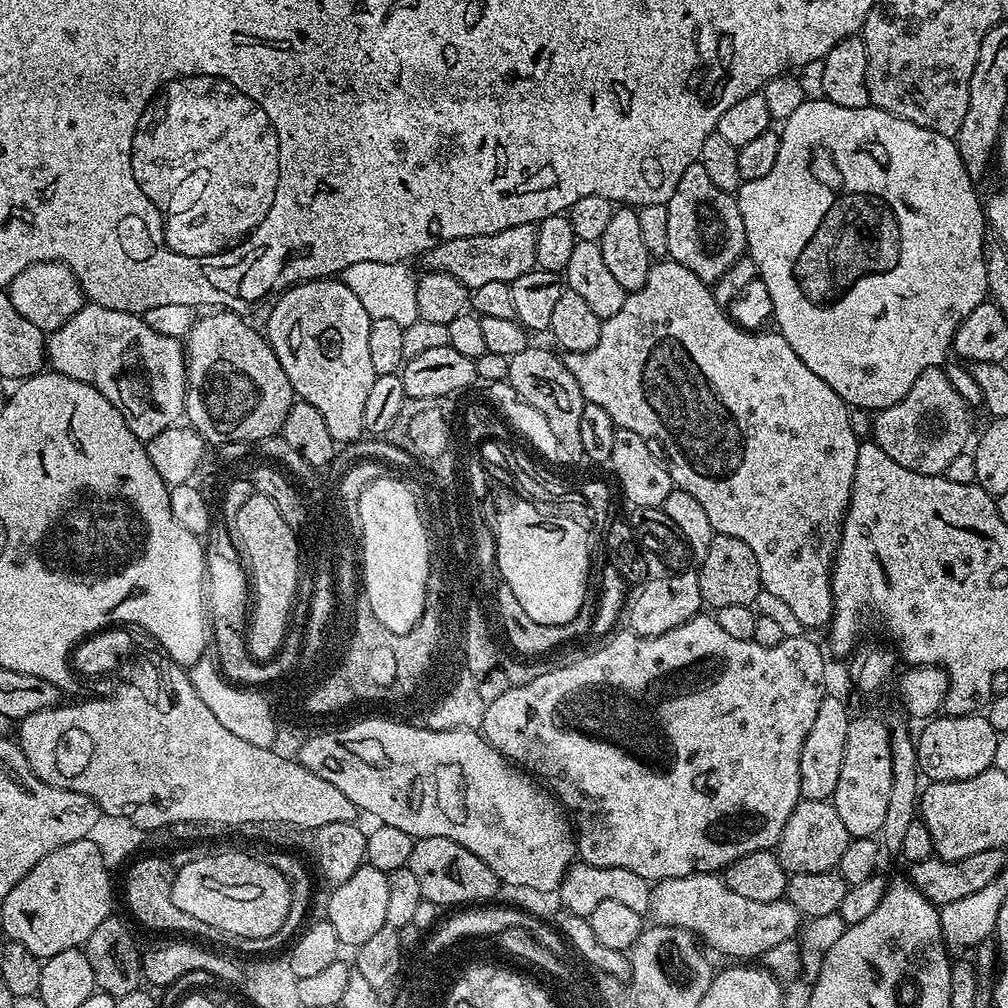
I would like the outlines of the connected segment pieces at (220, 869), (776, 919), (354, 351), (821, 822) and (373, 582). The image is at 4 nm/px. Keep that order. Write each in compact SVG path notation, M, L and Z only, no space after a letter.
M244 852L200 856L181 868L179 865L172 877L172 901L178 910L206 922L213 933L225 932L251 942L267 938L282 926L290 909L291 892L290 881L274 864Z
M695 872L682 878L655 881L650 916L656 924L695 932L709 949L717 948L722 955L736 956L732 958L740 962L751 961L751 956L763 958L774 946L793 939L802 928L800 912L788 900L753 902L751 898L741 898L726 886L723 875L715 872Z
M340 278L305 280L302 284L293 284L291 288L281 291L275 300L276 305L268 312L266 339L278 362L282 362L282 370L286 370L286 378L290 378L293 393L322 413L326 427L330 429L330 438L334 438L337 445L354 443L359 436L365 435L362 413L366 410L370 386L374 386L377 378L370 363L368 343L372 317L366 314L362 302L358 302L350 286L346 286Z
M805 800L794 806L786 826L782 830L782 838L778 845L778 855L789 873L831 872L839 869L842 854L846 854L846 846L850 837L842 818L838 818L838 810L827 800Z
M381 474L377 480L373 480L362 489L360 498L356 502L354 509L355 515L358 514L358 523L361 526L360 550L362 553L362 587L366 590L369 599L370 610L374 614L374 618L378 618L378 622L382 622L382 626L386 626L386 630L394 630L394 634L406 634L410 631L419 620L424 617L424 607L427 604L428 579L430 578L431 564L433 562L433 545L430 543L429 525L424 525L424 520L420 517L420 508L416 505L416 496L403 484L400 480L388 474Z

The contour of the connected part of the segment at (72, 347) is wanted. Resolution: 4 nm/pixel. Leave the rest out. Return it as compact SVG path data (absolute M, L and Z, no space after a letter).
M86 302L66 323L46 336L51 371L94 386L126 418L130 434L147 442L184 416L186 370L183 343L146 326L143 315Z

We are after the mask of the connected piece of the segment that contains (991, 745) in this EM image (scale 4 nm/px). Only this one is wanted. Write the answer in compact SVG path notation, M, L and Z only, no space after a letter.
M982 714L975 716L937 715L927 721L915 737L916 753L921 777L925 781L954 782L974 778L982 770L993 767L996 762L996 742L998 733Z

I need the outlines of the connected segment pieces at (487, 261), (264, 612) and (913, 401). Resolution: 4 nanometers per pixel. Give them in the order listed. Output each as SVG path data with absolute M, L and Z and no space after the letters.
M535 224L510 226L506 230L498 230L498 234L482 234L470 238L450 238L435 244L424 253L422 263L425 269L450 274L458 278L467 288L483 286L485 282L506 282L511 284L514 278L531 272L536 267L534 250L538 243Z
M255 491L252 497L239 507L238 514L231 517L230 524L234 529L235 543L250 569L250 619L246 625L248 654L257 662L267 662L283 647L290 627L292 604L298 597L296 587L301 587L302 584L301 546L298 543L297 533L288 524L288 518L279 513L278 506L270 498Z
M943 367L922 370L918 382L910 386L902 402L879 409L872 420L871 439L876 441L898 466L927 476L943 476L946 466L965 451L972 432L972 412L964 396L952 385Z

